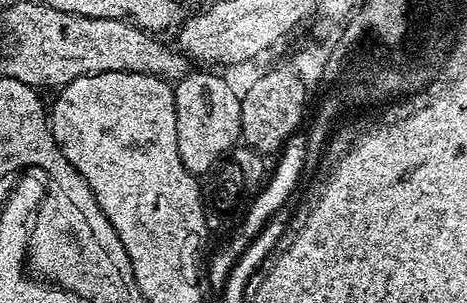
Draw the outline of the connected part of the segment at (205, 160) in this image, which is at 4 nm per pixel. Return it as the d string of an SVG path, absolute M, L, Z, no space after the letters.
M190 71L185 74L185 78L179 82L176 82L173 94L175 95L175 131L177 132L177 138L179 139L179 159L183 159L183 167L187 167L187 171L194 175L205 175L213 164L217 162L220 157L225 156L234 145L238 144L241 135L241 99L238 90L233 90L227 82L221 77L216 77L216 72L205 71L209 73L196 73L196 71Z

